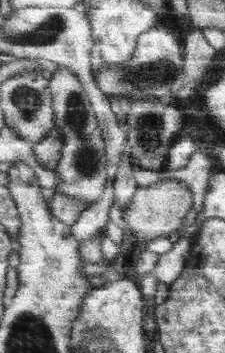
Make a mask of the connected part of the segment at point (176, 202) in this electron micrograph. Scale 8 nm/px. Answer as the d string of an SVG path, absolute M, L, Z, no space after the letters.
M177 179L158 180L150 186L139 186L124 216L125 224L137 241L153 241L157 237L169 237L173 231L182 232L185 217L194 207L194 192Z

